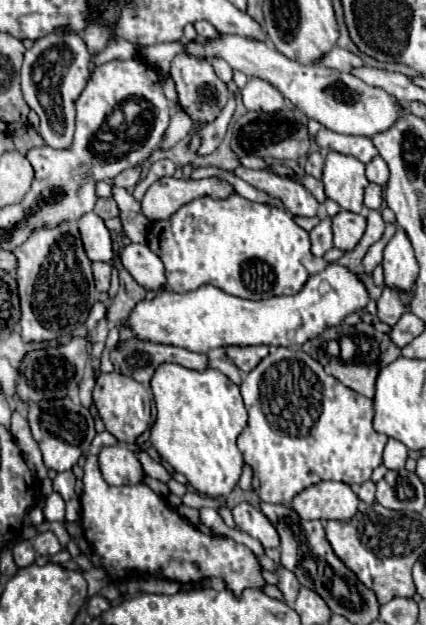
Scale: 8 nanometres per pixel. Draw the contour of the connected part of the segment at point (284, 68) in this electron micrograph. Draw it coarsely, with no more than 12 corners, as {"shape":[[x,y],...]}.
{"shape":[[246,36],[188,54],[220,56],[272,84],[308,118],[374,136],[400,118],[388,92],[326,66],[304,66]]}

